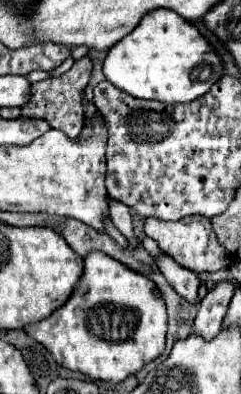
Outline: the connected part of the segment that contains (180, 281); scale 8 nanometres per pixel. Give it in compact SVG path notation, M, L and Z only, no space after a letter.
M169 255L157 259L157 265L161 269L161 273L165 275L165 279L171 283L171 287L185 299L189 301L191 305L199 305L199 295L197 295L197 289L199 289L199 277L197 273L177 265L173 259L169 259Z

